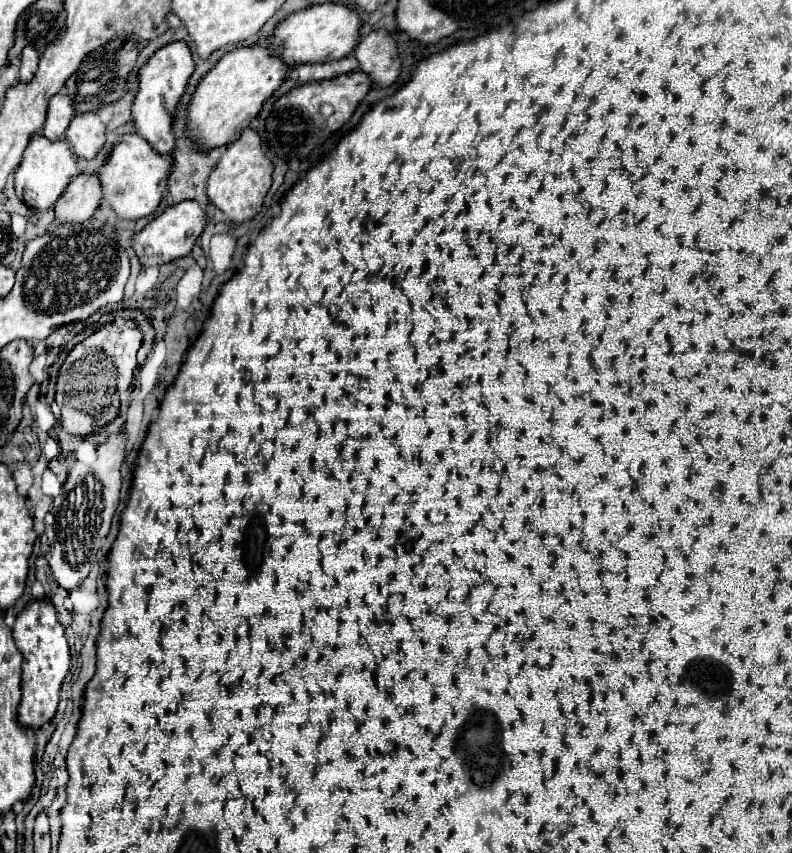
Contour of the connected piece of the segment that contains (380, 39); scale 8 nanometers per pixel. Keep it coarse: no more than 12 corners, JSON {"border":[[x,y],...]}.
{"border":[[371,31],[353,49],[359,69],[387,87],[401,71],[387,31]]}

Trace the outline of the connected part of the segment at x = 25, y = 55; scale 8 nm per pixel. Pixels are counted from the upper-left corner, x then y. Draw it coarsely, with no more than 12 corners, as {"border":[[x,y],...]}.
{"border":[[25,47],[19,57],[19,81],[31,81],[39,55],[33,47]]}

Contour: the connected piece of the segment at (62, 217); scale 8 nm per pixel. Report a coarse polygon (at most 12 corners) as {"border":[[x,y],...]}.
{"border":[[77,175],[55,203],[59,225],[87,221],[101,201],[97,175]]}

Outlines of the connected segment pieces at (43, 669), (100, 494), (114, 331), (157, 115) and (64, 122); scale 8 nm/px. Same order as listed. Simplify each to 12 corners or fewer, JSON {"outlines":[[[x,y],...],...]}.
{"outlines":[[[51,601],[13,625],[23,655],[19,723],[51,721],[71,649]],[[125,435],[71,465],[49,567],[75,589],[109,551]],[[105,325],[59,369],[61,425],[93,435],[119,415],[141,331]],[[183,41],[159,47],[137,73],[135,133],[161,155],[193,59]],[[67,93],[49,99],[43,135],[63,137],[75,109]]]}

